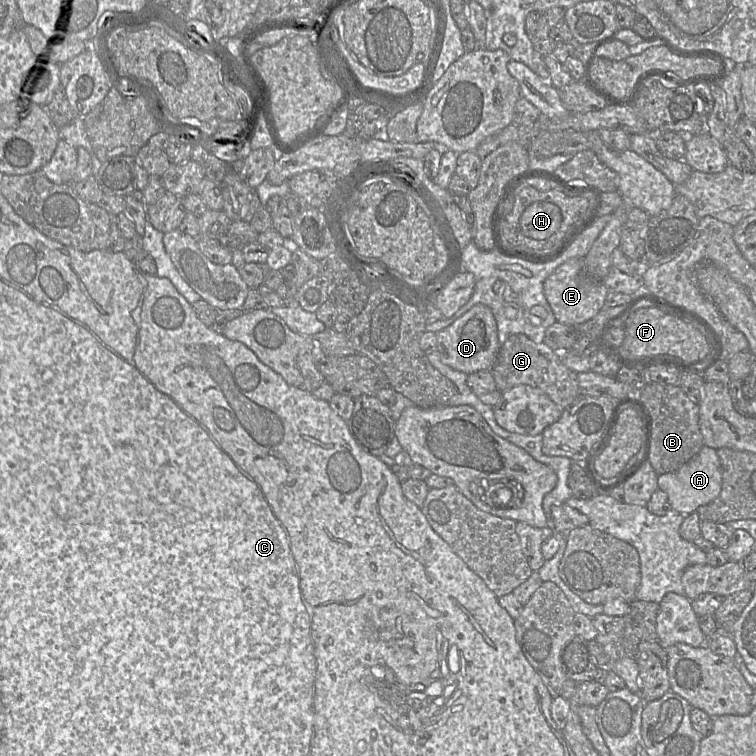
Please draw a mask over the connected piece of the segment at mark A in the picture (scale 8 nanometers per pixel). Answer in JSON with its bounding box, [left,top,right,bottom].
[658,446,722,515]

